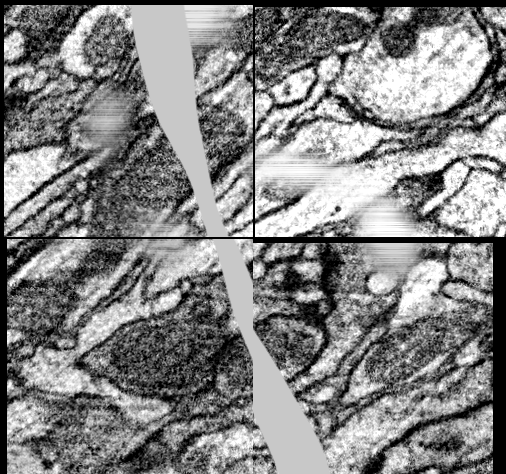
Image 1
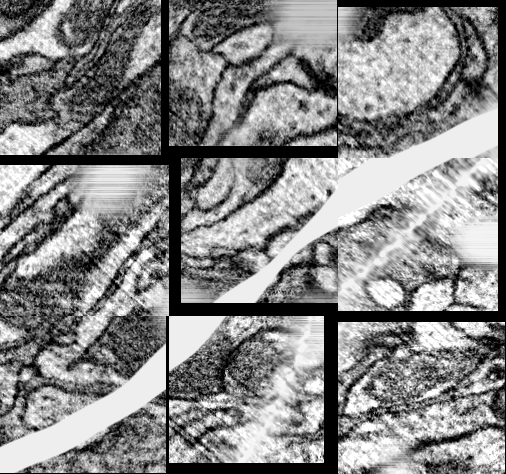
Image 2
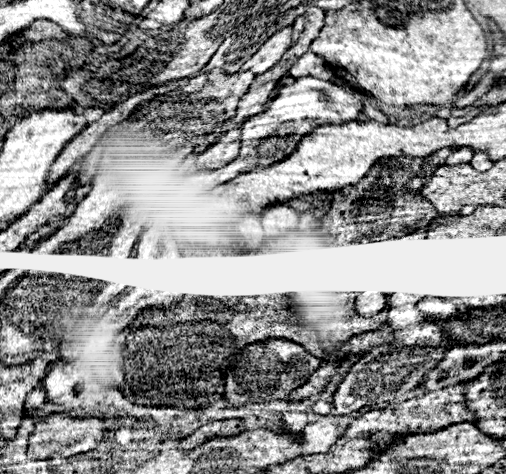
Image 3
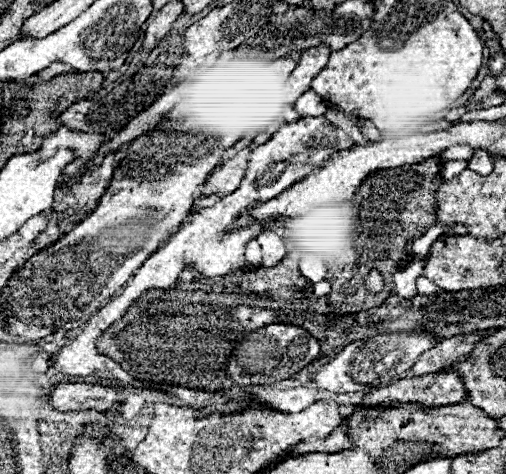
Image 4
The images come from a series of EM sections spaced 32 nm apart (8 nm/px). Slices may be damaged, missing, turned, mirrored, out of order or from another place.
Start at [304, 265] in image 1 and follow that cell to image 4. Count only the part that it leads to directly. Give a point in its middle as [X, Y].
[312, 267]

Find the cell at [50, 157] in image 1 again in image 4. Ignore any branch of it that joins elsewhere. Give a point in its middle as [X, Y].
[26, 188]

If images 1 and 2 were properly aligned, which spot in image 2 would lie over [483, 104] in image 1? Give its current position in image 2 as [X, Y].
[446, 107]

